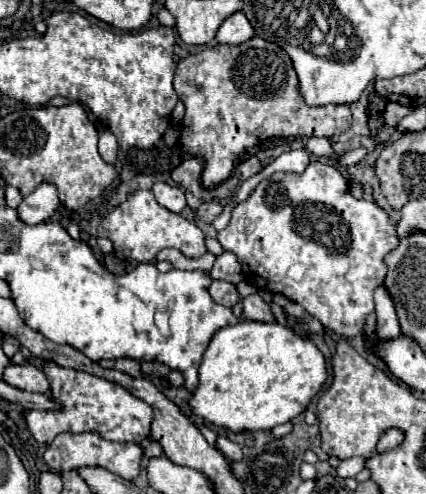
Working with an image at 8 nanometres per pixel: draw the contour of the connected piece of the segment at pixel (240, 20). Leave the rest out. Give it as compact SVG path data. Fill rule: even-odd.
M234 12L218 28L216 40L220 44L242 44L242 42L250 40L252 36L254 36L254 28L250 26L244 12Z

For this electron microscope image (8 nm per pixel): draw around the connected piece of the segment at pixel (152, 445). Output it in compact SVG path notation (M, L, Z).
M144 438L144 440L140 442L140 448L142 448L142 452L144 452L144 456L146 456L148 460L150 460L150 458L156 458L156 456L162 456L162 450L160 450L158 442L152 440L152 438Z

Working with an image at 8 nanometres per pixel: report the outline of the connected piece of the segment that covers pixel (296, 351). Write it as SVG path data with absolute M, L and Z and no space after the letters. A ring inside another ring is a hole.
M242 320L234 326L222 328L210 340L202 356L202 364L198 368L198 388L192 392L188 406L192 414L204 418L216 428L224 428L228 432L258 432L272 430L278 424L290 422L298 414L306 410L310 400L320 392L326 382L326 364L322 352L314 346L314 342L302 340L290 328L282 324L264 324Z

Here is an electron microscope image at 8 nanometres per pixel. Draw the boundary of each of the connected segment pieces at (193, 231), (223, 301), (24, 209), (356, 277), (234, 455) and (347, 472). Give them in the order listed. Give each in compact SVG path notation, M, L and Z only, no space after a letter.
M152 190L132 192L120 206L116 206L106 218L102 218L98 226L98 238L108 238L114 244L118 260L152 262L164 248L176 248L186 258L198 258L206 254L206 238L202 230L194 222L188 222L184 216L162 208L152 196Z
M214 280L212 284L210 284L210 296L212 296L212 300L216 302L216 304L220 304L220 306L234 306L238 300L240 300L240 294L238 294L238 290L236 290L236 286L234 284L230 284L230 282L220 282L220 280Z
M40 184L30 196L26 196L18 206L18 216L26 224L42 224L60 208L56 186Z
M320 160L310 162L302 174L274 172L268 180L262 180L248 200L234 208L230 224L218 232L218 242L226 252L236 254L248 284L286 296L320 320L324 328L346 338L364 330L366 316L374 310L374 290L384 282L384 272L388 270L384 258L398 244L396 228L388 214L376 202L356 200L342 172Z
M218 438L218 448L220 448L220 452L222 452L228 460L232 460L232 462L244 458L242 448L240 448L238 444L234 444L232 440L228 440L228 438Z
M348 458L348 460L342 460L340 466L338 466L338 474L340 478L356 478L356 474L364 468L364 458Z

